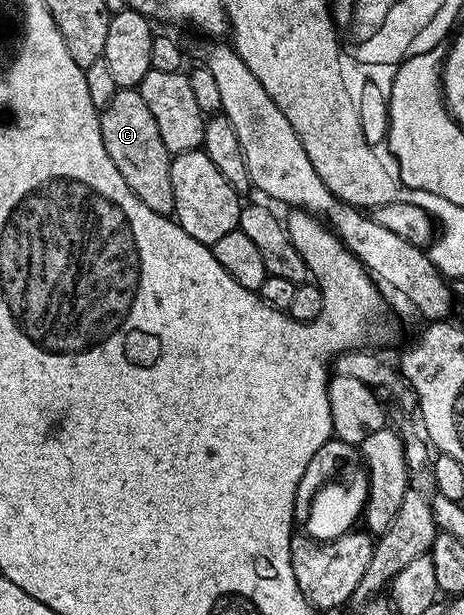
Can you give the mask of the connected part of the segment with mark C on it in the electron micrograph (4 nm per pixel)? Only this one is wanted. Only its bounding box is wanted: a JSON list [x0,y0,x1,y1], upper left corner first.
[99,87,175,216]

